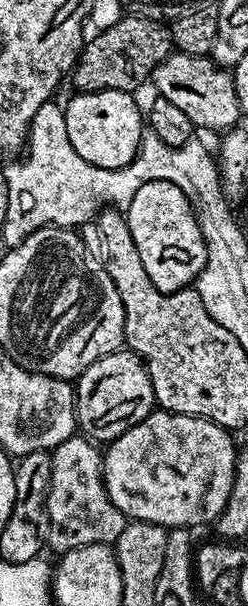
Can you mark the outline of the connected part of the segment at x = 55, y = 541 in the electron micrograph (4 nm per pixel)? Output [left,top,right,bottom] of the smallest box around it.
[47,436,128,552]

